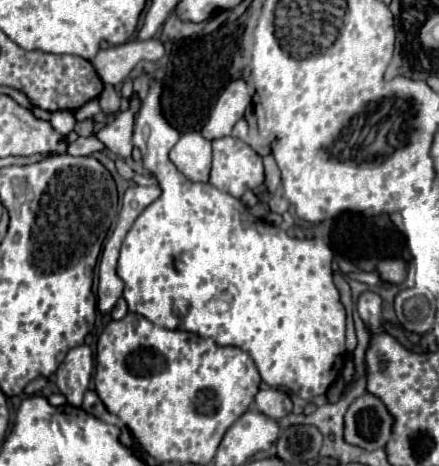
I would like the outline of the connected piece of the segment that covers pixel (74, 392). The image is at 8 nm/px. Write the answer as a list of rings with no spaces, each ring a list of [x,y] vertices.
[[[87,345],[71,349],[57,369],[57,387],[73,407],[81,407],[93,373],[93,353]]]

